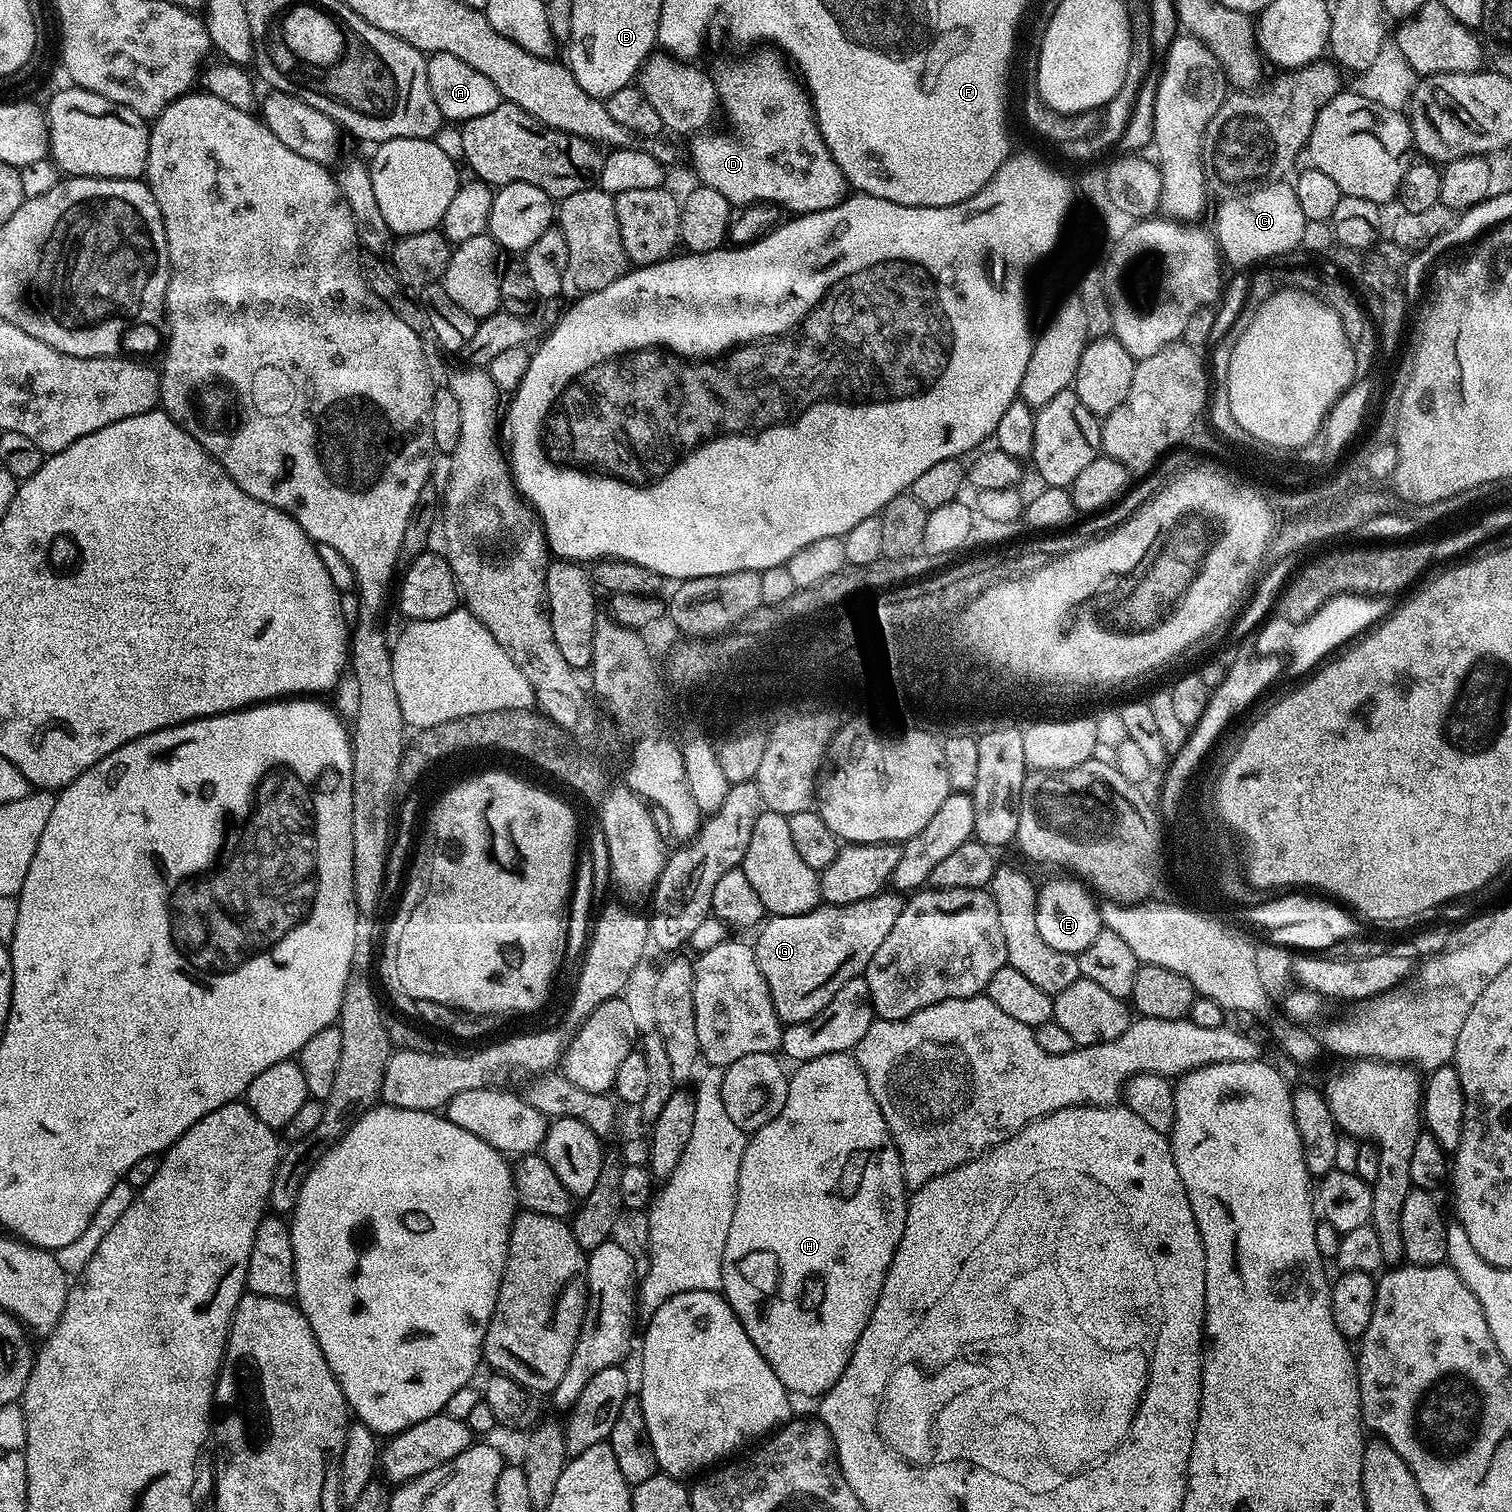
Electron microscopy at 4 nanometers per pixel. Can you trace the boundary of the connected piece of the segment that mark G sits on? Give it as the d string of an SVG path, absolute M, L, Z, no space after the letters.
M885 890L870 898L862 898L862 902L849 904L821 903L814 910L797 916L772 916L759 925L755 933L754 947L756 961L762 970L762 978L766 978L766 986L770 990L770 998L781 1025L787 1026L806 1022L814 1018L827 1004L846 986L846 982L855 976L863 976L870 958L878 951L878 946L890 934L894 922L898 922L898 914L902 914L905 906L903 899L895 896L897 893Z

